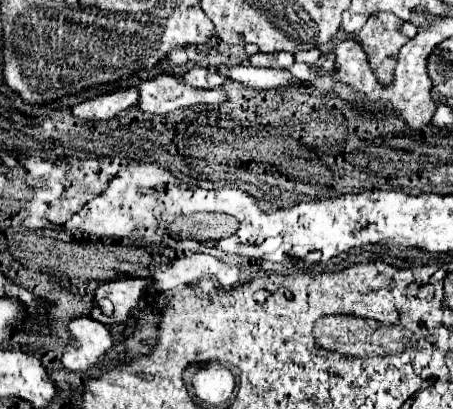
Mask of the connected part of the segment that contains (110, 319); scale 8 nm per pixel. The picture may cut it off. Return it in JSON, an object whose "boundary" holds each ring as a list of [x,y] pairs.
{"boundary":[[[118,278],[112,282],[106,282],[96,288],[96,298],[110,298],[114,312],[110,316],[102,314],[102,310],[96,306],[92,310],[92,318],[100,320],[104,324],[124,324],[136,310],[138,302],[144,294],[144,290],[152,286],[152,278]]]}

